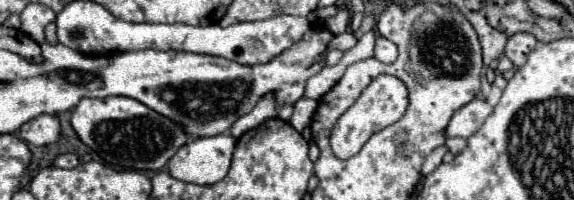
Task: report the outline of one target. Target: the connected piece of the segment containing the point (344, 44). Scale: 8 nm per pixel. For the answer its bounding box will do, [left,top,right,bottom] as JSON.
[328,32,356,50]

